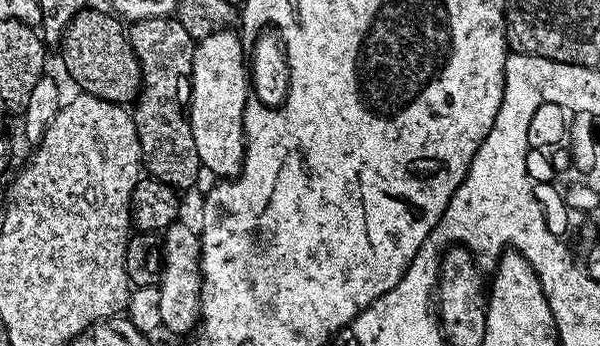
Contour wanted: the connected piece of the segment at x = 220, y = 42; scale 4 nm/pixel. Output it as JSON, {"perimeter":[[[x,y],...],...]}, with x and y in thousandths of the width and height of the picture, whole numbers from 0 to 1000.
{"perimeter":[[[383,78],[363,84],[325,127],[317,220],[317,364],[327,448],[363,517],[395,512],[410,445],[407,240],[413,156],[403,142],[403,107],[390,90]]]}

